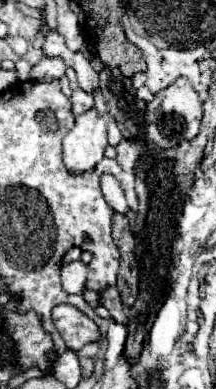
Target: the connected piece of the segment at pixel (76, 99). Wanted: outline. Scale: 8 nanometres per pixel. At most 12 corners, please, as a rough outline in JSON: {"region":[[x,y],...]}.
{"region":[[81,88],[73,92],[73,114],[93,108],[93,96]]}

